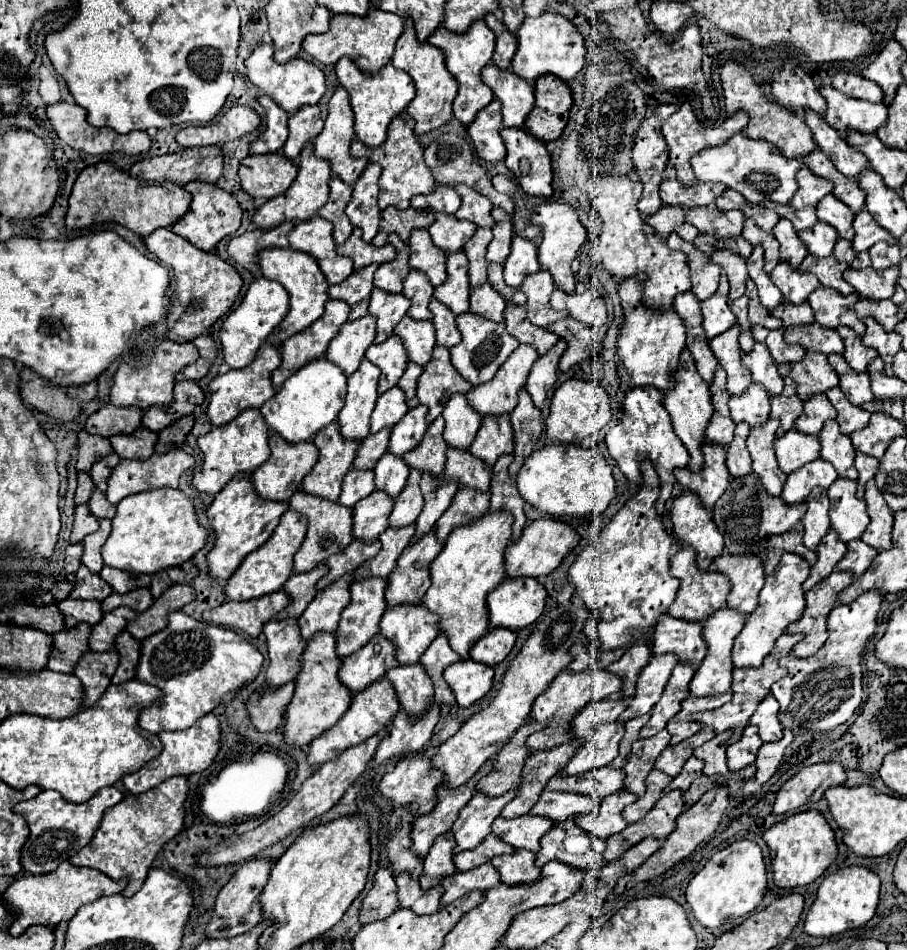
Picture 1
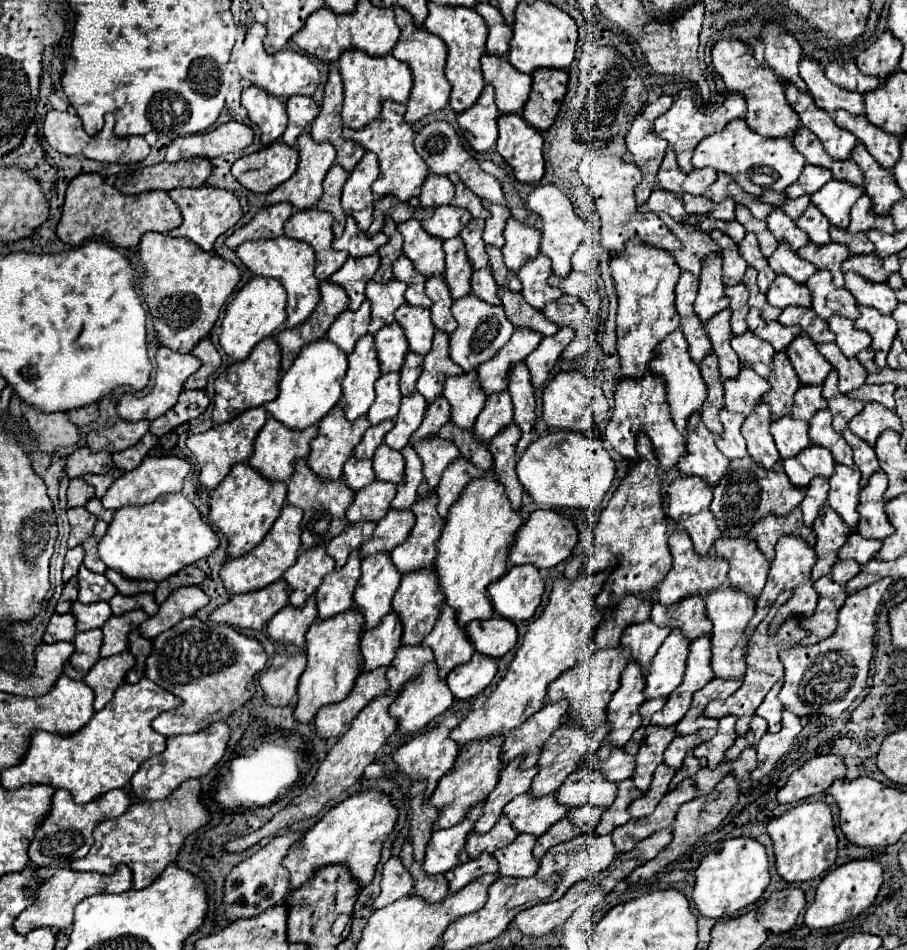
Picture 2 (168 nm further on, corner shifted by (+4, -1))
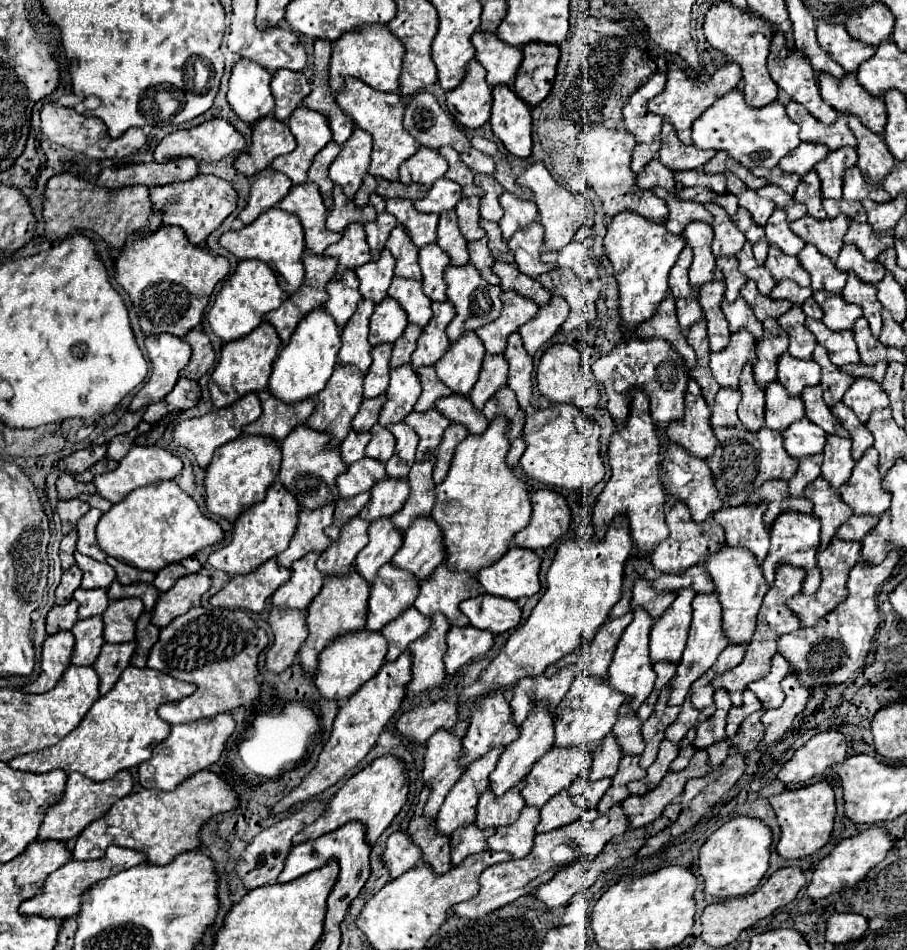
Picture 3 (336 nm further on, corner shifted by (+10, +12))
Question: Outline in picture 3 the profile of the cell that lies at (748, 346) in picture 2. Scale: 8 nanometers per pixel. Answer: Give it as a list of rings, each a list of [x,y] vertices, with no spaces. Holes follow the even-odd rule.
[[[737,297],[733,303],[723,301],[721,305],[727,321],[729,321],[729,329],[735,333],[739,329],[747,329],[751,335],[761,337],[763,335],[763,327],[761,321],[757,321],[757,317],[753,317],[753,309],[749,309],[749,305],[745,305],[743,297]]]

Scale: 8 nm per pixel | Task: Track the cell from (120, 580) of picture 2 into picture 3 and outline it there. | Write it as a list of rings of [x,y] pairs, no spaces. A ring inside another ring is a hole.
[[[107,557],[107,563],[115,569],[117,573],[117,581],[123,583],[123,585],[129,585],[129,583],[137,583],[137,581],[145,581],[145,583],[153,583],[155,579],[155,573],[149,573],[149,571],[141,571],[137,567],[131,567],[131,565],[125,565],[113,557]]]

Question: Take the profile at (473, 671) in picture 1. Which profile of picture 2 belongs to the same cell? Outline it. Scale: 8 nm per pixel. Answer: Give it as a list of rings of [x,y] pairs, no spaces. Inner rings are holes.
[[[475,652],[469,662],[451,670],[451,674],[447,676],[447,686],[455,698],[467,700],[477,696],[485,686],[489,686],[495,672],[497,672],[495,660]]]

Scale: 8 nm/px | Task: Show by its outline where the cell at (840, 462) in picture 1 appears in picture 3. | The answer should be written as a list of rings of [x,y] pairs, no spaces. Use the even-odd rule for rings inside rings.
[[[821,385],[805,389],[805,393],[801,393],[801,397],[805,401],[805,413],[815,425],[819,425],[825,433],[849,439],[849,433],[843,429],[843,425],[833,417],[833,413],[825,405],[823,395],[821,395]]]

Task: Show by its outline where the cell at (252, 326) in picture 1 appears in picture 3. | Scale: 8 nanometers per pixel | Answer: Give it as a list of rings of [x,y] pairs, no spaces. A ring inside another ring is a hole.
[[[245,259],[245,261],[239,261],[235,273],[223,283],[221,291],[215,297],[213,307],[207,313],[207,319],[213,333],[223,343],[229,343],[249,335],[261,323],[263,315],[277,309],[281,303],[283,303],[283,291],[277,283],[273,269],[257,259]]]

